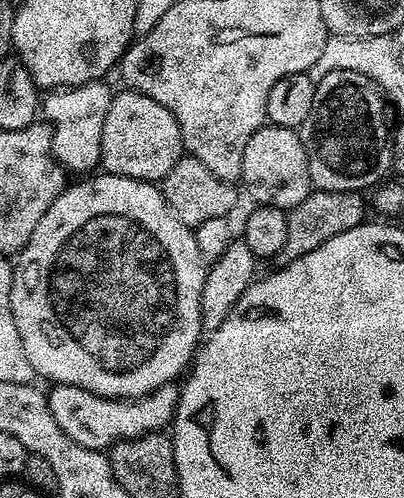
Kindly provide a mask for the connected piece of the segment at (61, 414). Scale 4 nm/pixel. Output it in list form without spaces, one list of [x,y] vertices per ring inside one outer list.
[[[55,384],[50,389],[47,394],[49,412],[53,412],[53,420],[57,420],[61,432],[85,448],[104,452],[110,451],[119,442],[128,442],[131,438],[140,438],[143,434],[154,434],[170,427],[180,391],[178,385],[168,384],[145,398],[102,398],[76,386]]]

